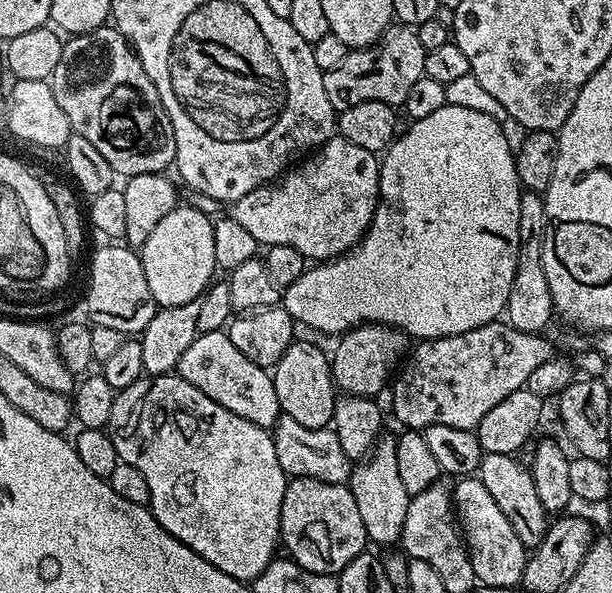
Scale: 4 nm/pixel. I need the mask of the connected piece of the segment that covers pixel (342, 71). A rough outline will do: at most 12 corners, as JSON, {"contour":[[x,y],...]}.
{"contour":[[390,25],[324,72],[337,112],[395,109],[425,75],[427,43]]}

